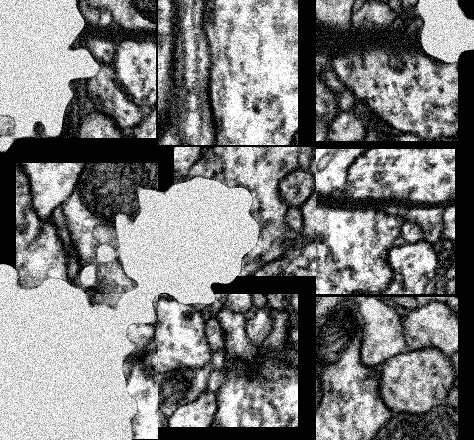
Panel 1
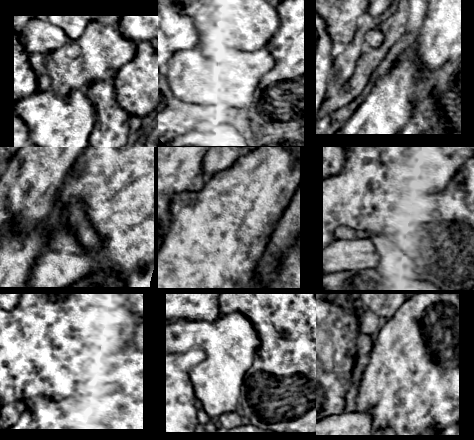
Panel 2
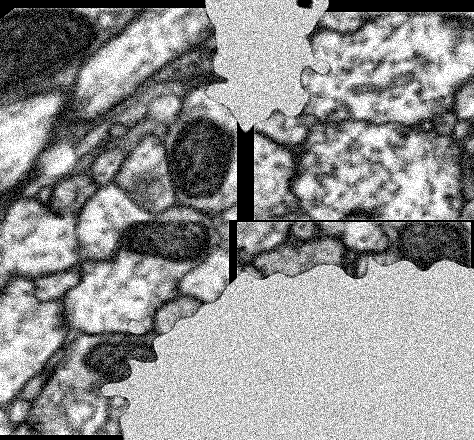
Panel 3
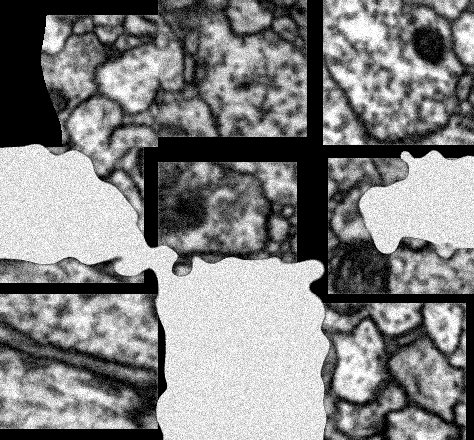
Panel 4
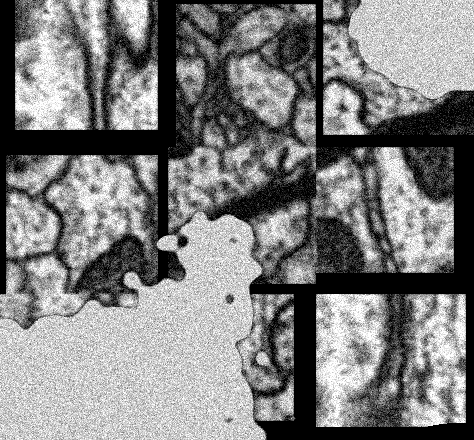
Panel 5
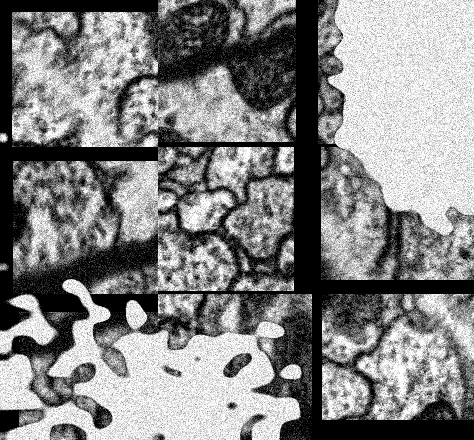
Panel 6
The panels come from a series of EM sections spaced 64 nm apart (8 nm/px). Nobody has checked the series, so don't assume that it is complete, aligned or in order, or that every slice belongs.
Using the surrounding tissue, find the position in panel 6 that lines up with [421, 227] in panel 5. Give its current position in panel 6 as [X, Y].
[243, 129]

